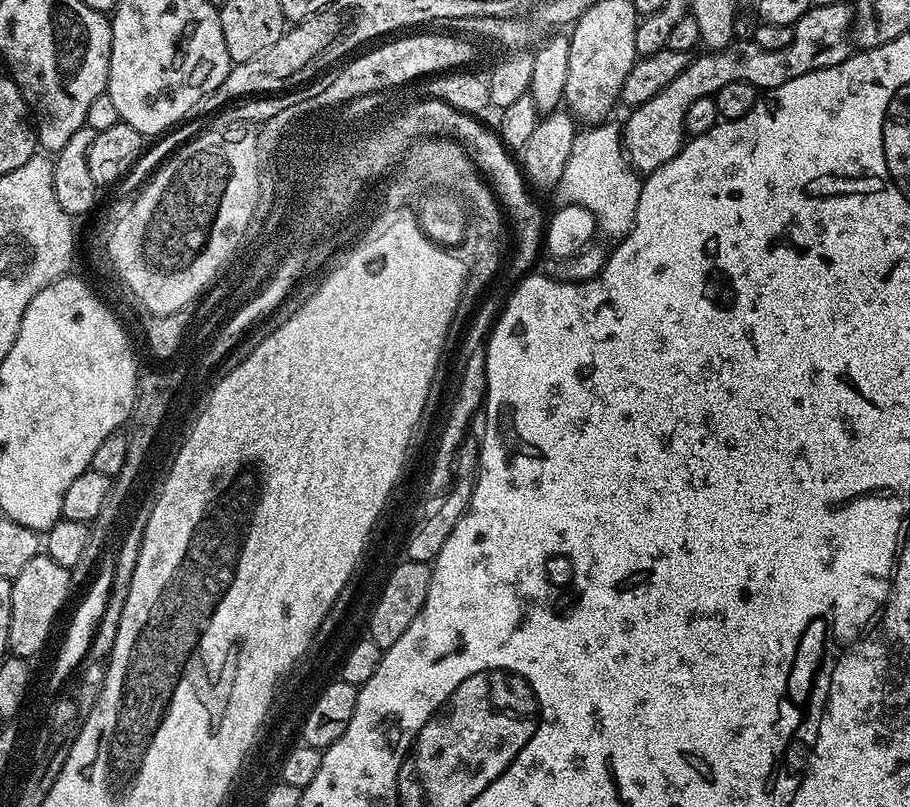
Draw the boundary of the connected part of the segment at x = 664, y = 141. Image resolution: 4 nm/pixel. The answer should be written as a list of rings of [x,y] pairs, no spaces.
[[[851,3],[824,4],[821,8],[809,8],[797,24],[791,25],[792,41],[780,50],[762,50],[751,42],[733,42],[724,48],[701,51],[701,56],[697,60],[696,57],[689,59],[681,73],[664,89],[628,112],[628,121],[624,120],[622,124],[623,155],[627,163],[633,169],[636,167],[640,174],[647,174],[674,158],[686,140],[686,110],[690,110],[698,98],[715,97],[716,92],[730,82],[746,82],[757,90],[767,90],[782,86],[790,82],[790,78],[798,78],[807,72],[841,64],[854,48],[850,39],[853,24],[854,8]]]

